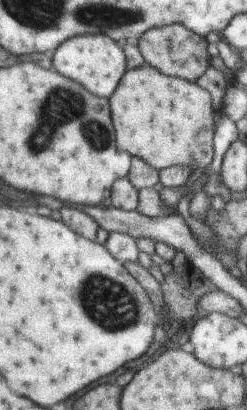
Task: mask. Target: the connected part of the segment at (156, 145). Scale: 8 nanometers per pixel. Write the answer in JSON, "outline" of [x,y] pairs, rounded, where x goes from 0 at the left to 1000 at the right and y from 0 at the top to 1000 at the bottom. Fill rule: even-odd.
{"outline":[[[579,156],[514,168],[441,239],[470,354],[640,417],[709,402],[785,402],[818,356],[866,339],[866,276],[850,229],[757,193],[664,183]]]}

